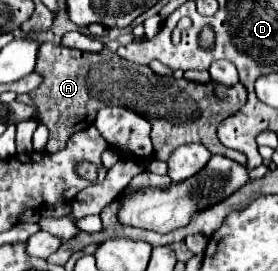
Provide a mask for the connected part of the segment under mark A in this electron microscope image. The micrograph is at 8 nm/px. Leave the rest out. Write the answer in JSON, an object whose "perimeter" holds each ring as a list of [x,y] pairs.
{"perimeter":[[[52,42],[40,44],[34,72],[42,76],[42,84],[30,92],[30,98],[38,108],[36,120],[46,124],[50,130],[48,152],[62,150],[72,134],[92,126],[100,108],[122,106],[146,116],[152,124],[150,136],[154,142],[154,158],[160,162],[166,162],[178,146],[186,142],[200,142],[212,154],[246,164],[246,156],[242,152],[228,150],[216,134],[218,124],[244,106],[246,88],[242,84],[224,88],[216,82],[198,84],[184,78],[164,78],[154,74],[148,66],[132,64],[106,48],[102,52],[82,52],[62,44],[56,46]]]}

